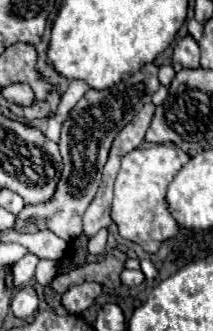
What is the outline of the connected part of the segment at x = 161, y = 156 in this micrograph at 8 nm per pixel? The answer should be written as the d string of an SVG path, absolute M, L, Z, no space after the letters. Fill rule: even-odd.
M153 144L151 148L137 148L123 156L121 168L115 180L115 198L111 208L111 220L117 224L119 234L139 246L147 246L147 240L155 246L175 238L181 226L169 212L167 206L167 186L175 174L189 162L189 154L177 146Z

